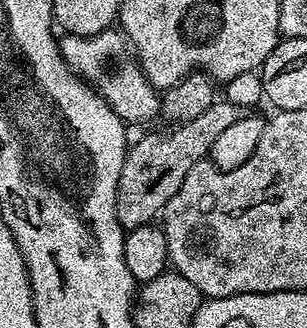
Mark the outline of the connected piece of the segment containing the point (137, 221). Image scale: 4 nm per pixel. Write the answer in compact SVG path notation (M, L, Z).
M214 101L210 107L203 109L203 113L199 113L199 117L189 119L185 123L177 123L170 135L145 135L134 147L132 144L126 150L123 169L119 173L119 185L117 186L117 220L119 225L126 231L136 227L150 226L156 220L153 218L156 215L158 218L164 212L167 201L171 201L171 197L175 197L175 193L179 193L179 185L183 185L183 177L187 177L191 165L206 158L207 149L212 148L219 133L224 133L230 125L235 125L235 121L239 121L242 114L243 108L237 103Z

